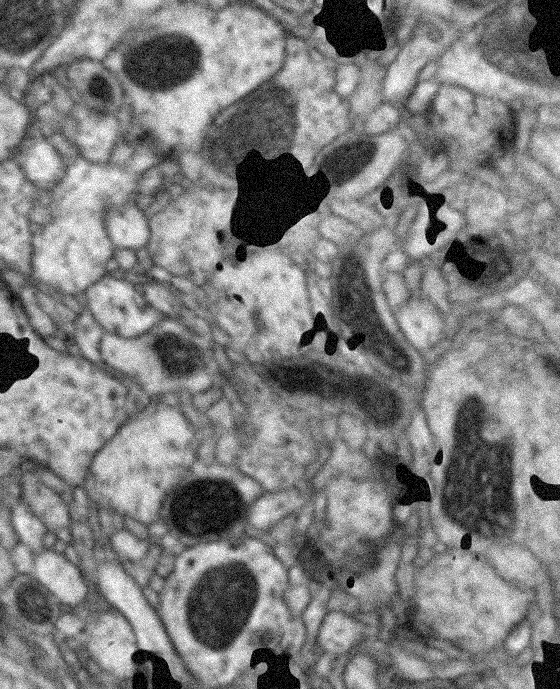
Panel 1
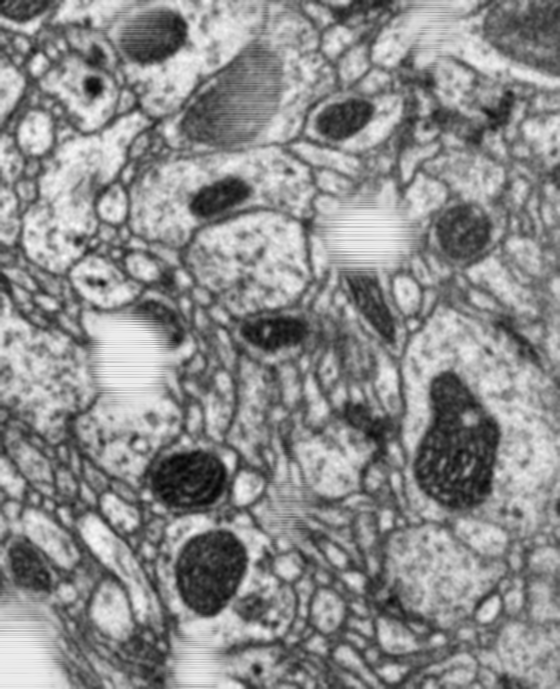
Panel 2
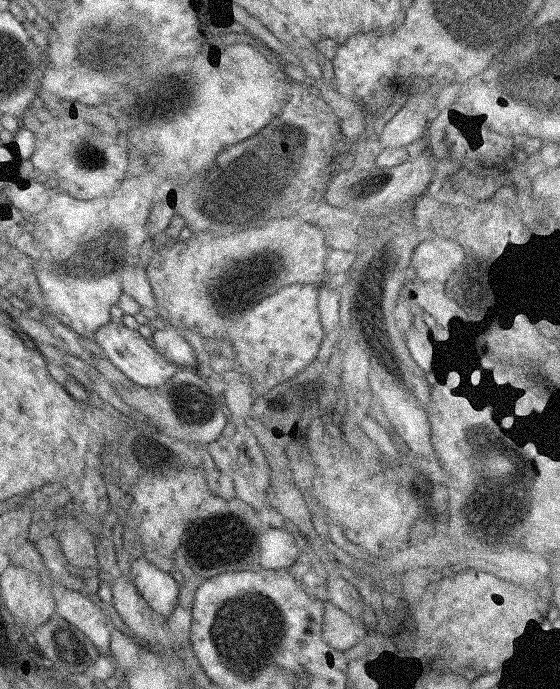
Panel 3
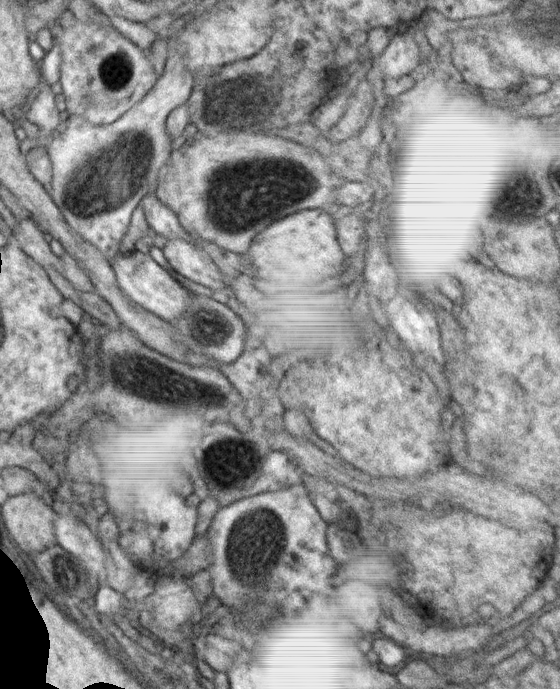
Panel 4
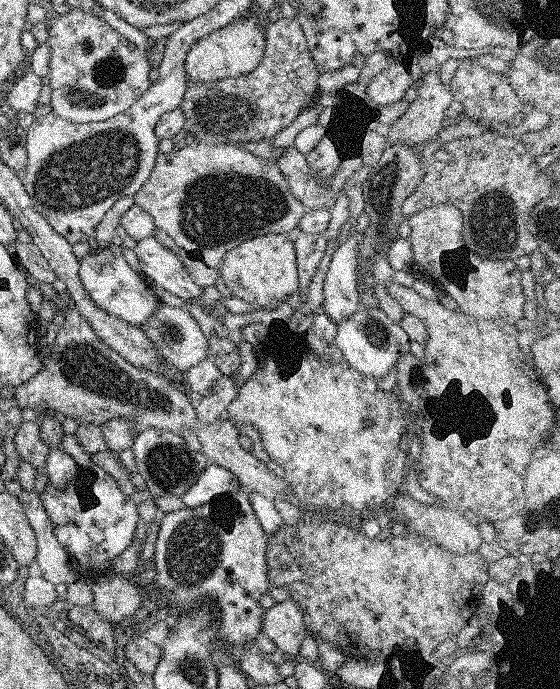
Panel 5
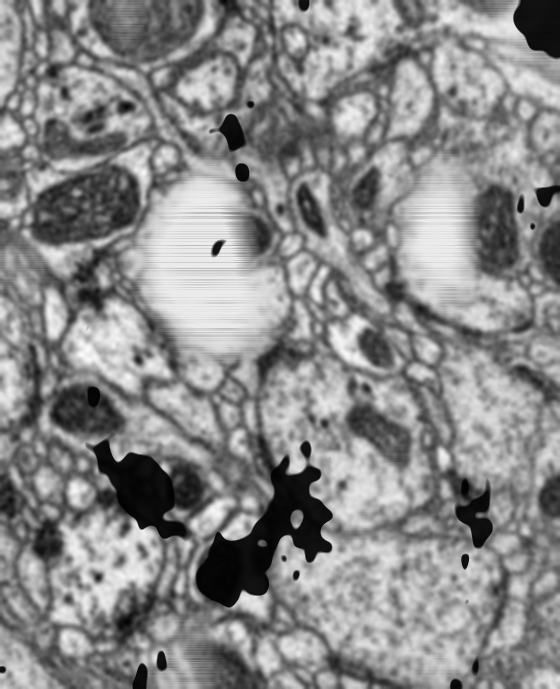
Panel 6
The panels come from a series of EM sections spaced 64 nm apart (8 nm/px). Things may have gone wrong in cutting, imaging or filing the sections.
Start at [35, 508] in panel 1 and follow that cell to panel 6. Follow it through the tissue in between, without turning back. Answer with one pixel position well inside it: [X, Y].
[48, 487]

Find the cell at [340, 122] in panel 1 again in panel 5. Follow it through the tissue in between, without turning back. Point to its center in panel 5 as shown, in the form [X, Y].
[256, 106]

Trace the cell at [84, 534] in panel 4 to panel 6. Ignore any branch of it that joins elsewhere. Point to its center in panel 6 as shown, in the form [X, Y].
[30, 565]

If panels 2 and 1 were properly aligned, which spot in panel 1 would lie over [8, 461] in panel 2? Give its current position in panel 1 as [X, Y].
[26, 503]

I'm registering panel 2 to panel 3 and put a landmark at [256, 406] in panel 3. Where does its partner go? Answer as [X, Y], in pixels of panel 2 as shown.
[229, 333]

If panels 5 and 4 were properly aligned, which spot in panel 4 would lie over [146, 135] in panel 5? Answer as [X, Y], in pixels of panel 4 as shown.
[160, 130]

